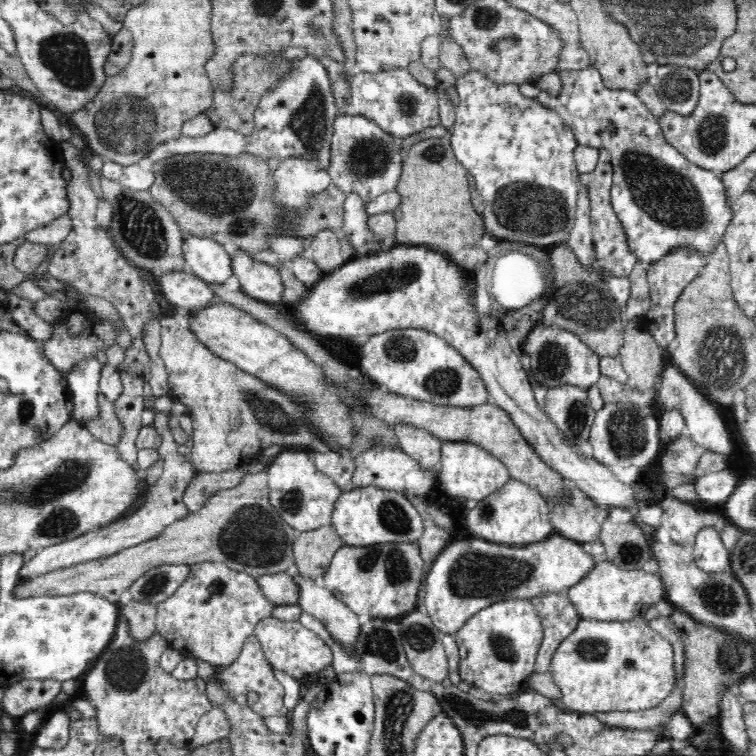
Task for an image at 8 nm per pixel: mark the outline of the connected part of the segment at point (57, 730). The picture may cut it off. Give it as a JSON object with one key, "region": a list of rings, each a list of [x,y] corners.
{"region":[[[58,710],[34,733],[34,745],[42,749],[61,750],[69,739],[71,718],[68,713]]]}

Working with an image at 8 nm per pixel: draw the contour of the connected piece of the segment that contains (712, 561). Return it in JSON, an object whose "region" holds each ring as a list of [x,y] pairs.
{"region":[[[706,525],[696,535],[692,546],[694,561],[708,573],[719,573],[730,569],[730,558],[720,533]]]}

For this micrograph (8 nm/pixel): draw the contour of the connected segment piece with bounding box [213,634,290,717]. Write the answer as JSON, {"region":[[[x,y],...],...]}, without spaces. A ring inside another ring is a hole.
{"region":[[[253,634],[246,638],[240,656],[232,664],[214,669],[213,678],[217,684],[226,681],[226,692],[230,693],[231,699],[242,707],[251,708],[262,717],[288,715],[290,710],[284,705],[284,687],[272,670],[258,638]]]}

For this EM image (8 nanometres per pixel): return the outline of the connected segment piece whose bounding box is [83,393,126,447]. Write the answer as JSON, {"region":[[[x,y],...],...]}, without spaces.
{"region":[[[102,393],[97,396],[97,407],[97,417],[83,426],[98,440],[111,443],[116,447],[126,428],[123,426],[122,416],[119,415],[119,408],[116,408],[115,402],[112,402]]]}

